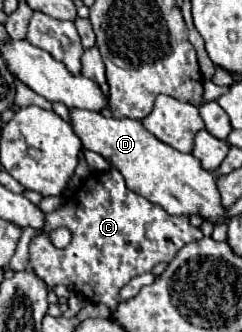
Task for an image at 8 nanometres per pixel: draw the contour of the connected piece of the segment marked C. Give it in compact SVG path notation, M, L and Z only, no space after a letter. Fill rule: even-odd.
M112 167L106 173L92 175L90 179L86 179L86 183L82 185L82 189L76 195L68 197L60 209L56 209L44 217L44 233L30 241L30 265L32 265L34 273L40 279L44 279L44 283L48 287L66 285L70 291L80 293L86 301L104 303L110 311L114 311L120 303L120 289L132 277L152 271L152 267L160 261L170 263L184 245L188 245L190 241L198 241L198 239L202 239L202 231L198 227L192 227L188 217L168 215L162 207L158 207L158 205L150 203L148 199L144 199L142 195L130 191L124 185L122 173ZM56 227L68 227L72 231L72 241L64 249L56 249L48 239L48 233Z

